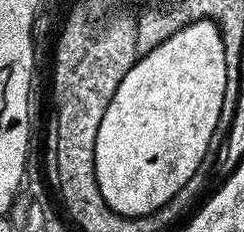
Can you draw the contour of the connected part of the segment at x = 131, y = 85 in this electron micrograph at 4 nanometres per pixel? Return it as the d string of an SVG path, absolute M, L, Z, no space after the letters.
M202 19L196 23L188 23L180 27L173 34L167 36L164 43L156 43L143 59L139 59L126 73L121 85L117 85L117 93L113 93L113 101L109 101L109 109L105 109L105 117L101 117L101 125L97 129L97 141L95 142L95 172L97 173L97 185L101 189L101 197L108 203L111 210L119 215L152 215L157 209L161 209L174 195L187 183L196 178L199 166L203 158L211 151L211 138L217 129L217 121L221 117L221 105L227 92L227 58L223 48L223 34L219 32L219 26L209 19Z

